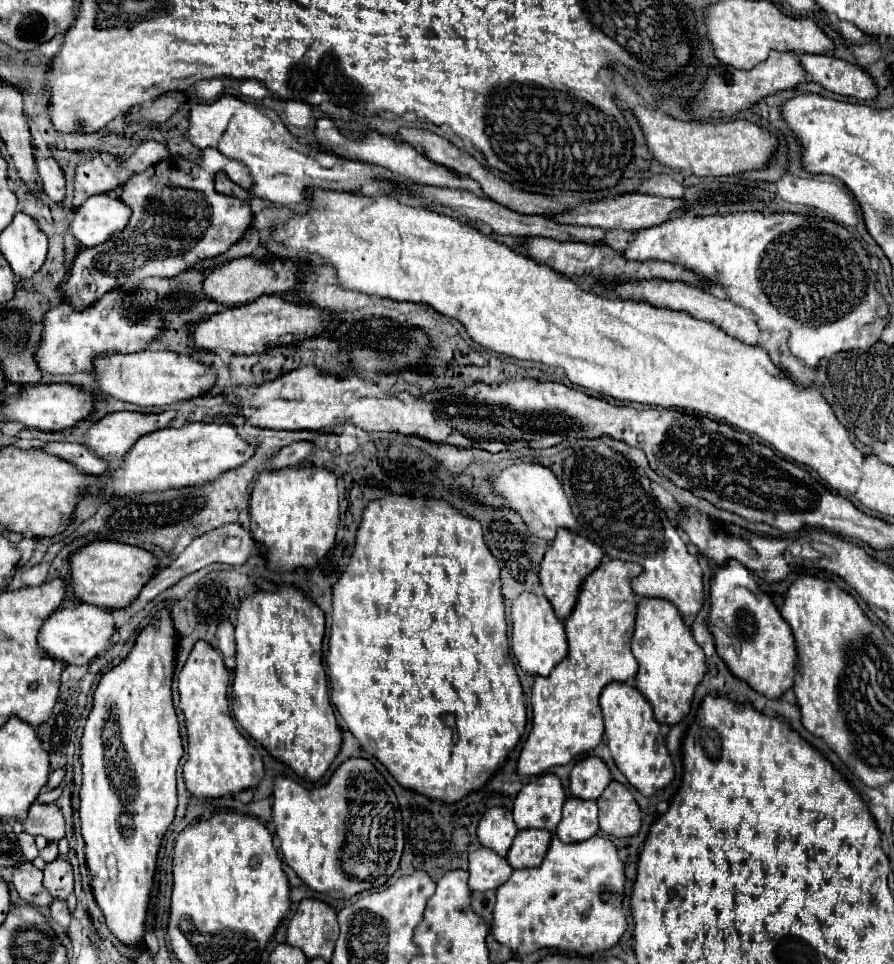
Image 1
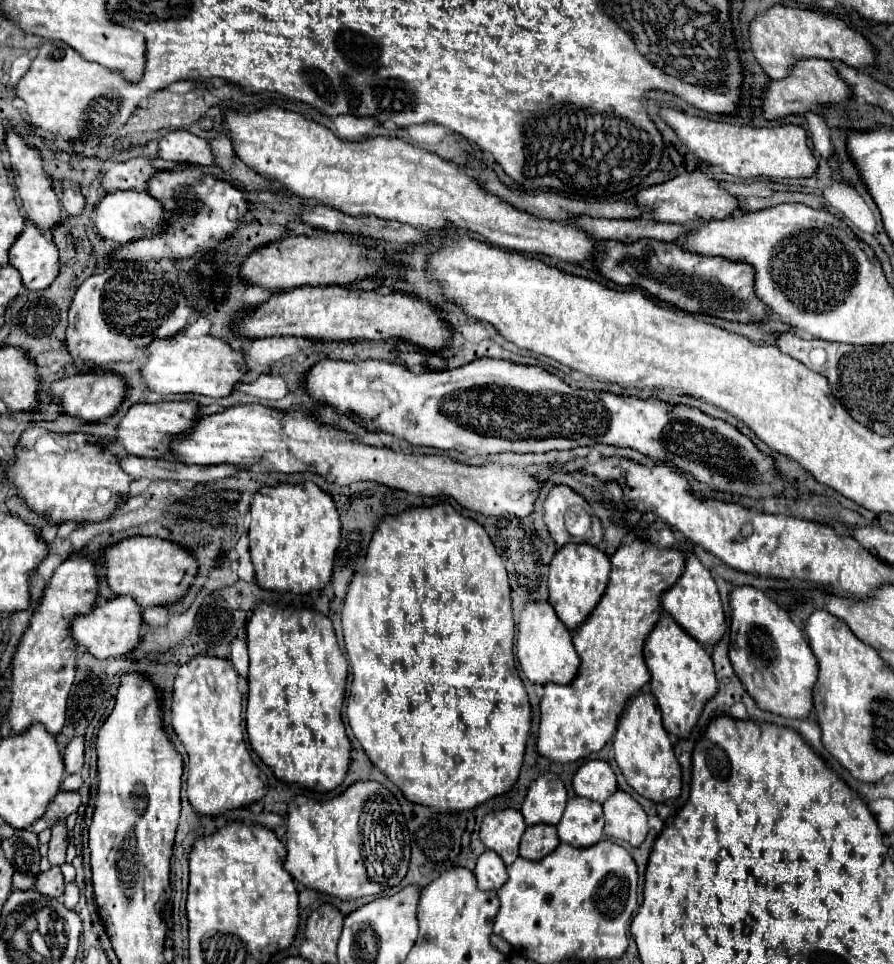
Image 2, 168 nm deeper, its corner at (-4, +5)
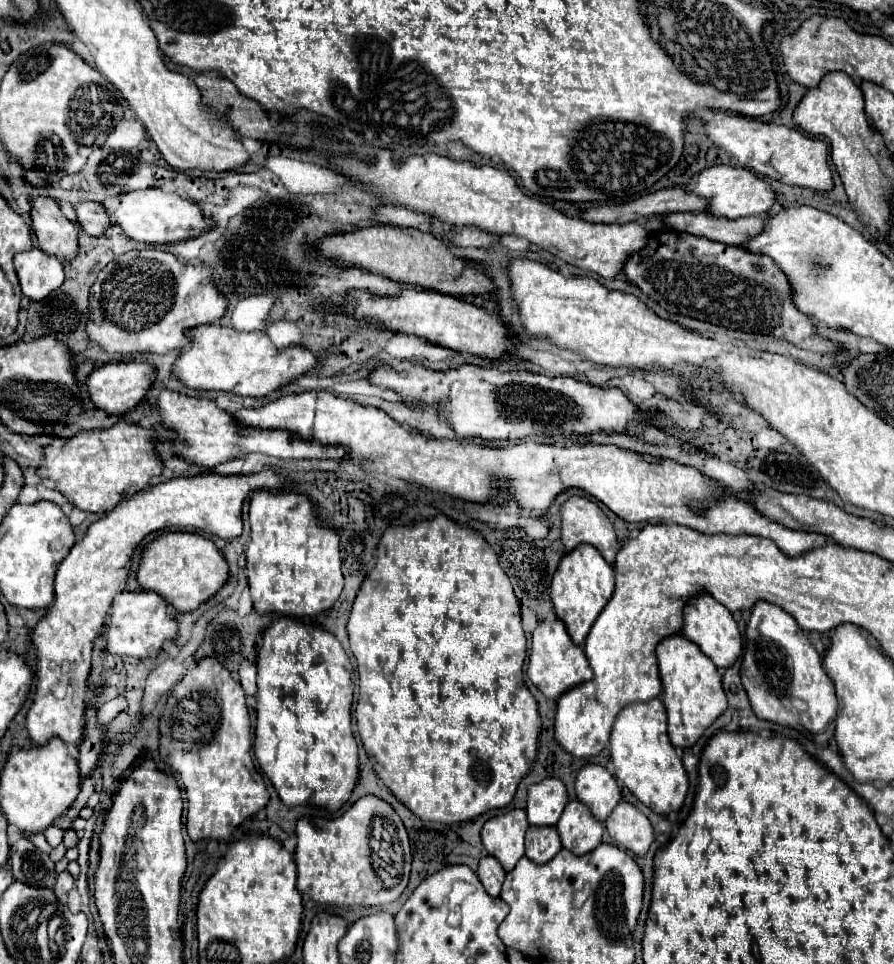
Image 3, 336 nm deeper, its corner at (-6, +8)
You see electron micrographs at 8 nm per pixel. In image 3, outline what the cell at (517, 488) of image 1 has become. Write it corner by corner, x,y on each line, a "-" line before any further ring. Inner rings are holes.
572,497
562,507
562,541
566,551
576,549
580,543
592,545
610,565
614,565
620,549
610,519
586,497

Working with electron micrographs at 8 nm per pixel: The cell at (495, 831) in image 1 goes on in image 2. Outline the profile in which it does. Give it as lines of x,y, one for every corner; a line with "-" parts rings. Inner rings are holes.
506,808
484,816
480,824
480,840
488,850
502,856
504,864
512,864
518,858
518,844
526,830
524,818
518,810

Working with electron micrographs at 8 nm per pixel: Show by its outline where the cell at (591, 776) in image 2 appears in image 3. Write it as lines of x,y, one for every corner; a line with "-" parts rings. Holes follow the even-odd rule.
586,765
576,777
576,795
578,801
588,805
592,815
604,823
612,813
616,803
622,799
620,787
608,769
602,765

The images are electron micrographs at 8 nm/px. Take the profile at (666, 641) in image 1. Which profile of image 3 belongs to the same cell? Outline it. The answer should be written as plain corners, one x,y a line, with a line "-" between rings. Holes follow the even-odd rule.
672,635
658,645
660,677
664,683
662,701
668,711
668,735
674,747
692,747
704,731
726,711
726,695
716,665
684,635

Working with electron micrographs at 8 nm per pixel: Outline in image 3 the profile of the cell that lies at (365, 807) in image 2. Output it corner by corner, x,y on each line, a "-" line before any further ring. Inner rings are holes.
366,795
344,815
332,819
300,818
296,825
298,891
332,907
378,907
396,901
408,885
412,851
404,823
382,799

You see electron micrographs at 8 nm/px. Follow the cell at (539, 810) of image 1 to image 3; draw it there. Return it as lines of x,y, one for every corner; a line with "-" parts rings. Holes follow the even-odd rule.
544,779
528,787
528,823
530,825
556,825
568,803
566,787
560,779

